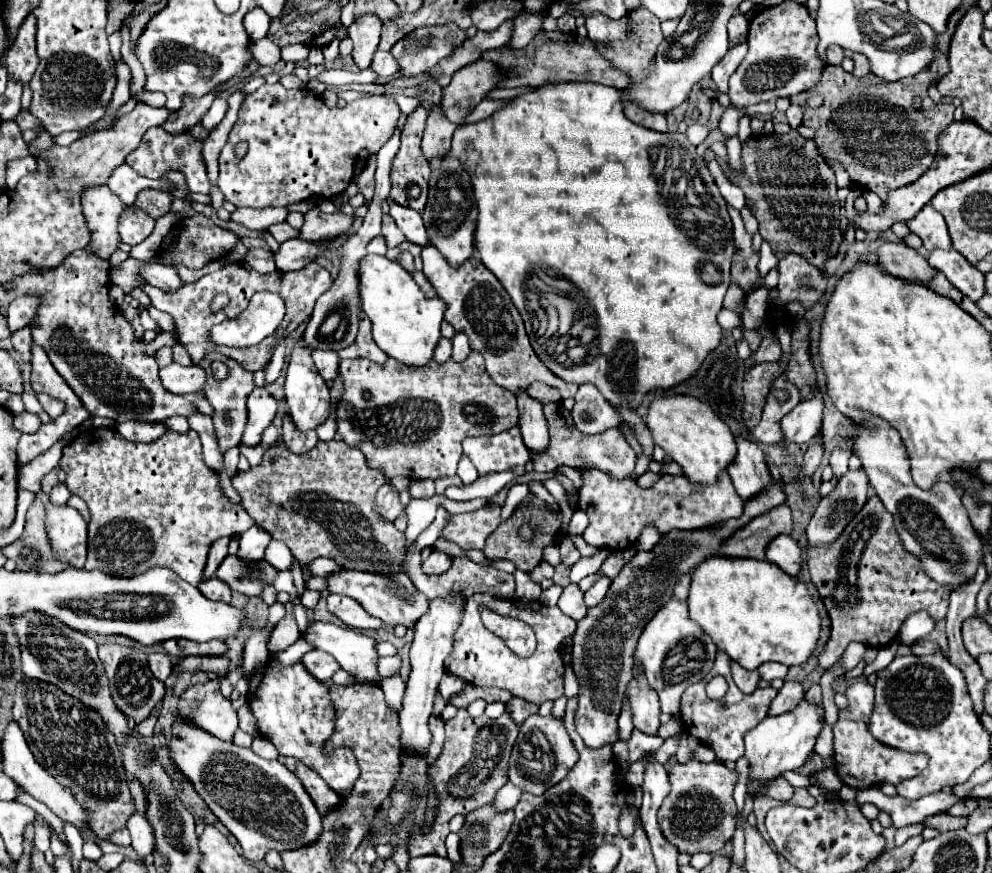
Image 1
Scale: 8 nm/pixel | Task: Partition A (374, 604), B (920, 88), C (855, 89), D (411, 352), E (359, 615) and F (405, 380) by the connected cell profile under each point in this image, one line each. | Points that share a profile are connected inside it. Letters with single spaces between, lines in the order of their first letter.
A
B C
D
E
F

